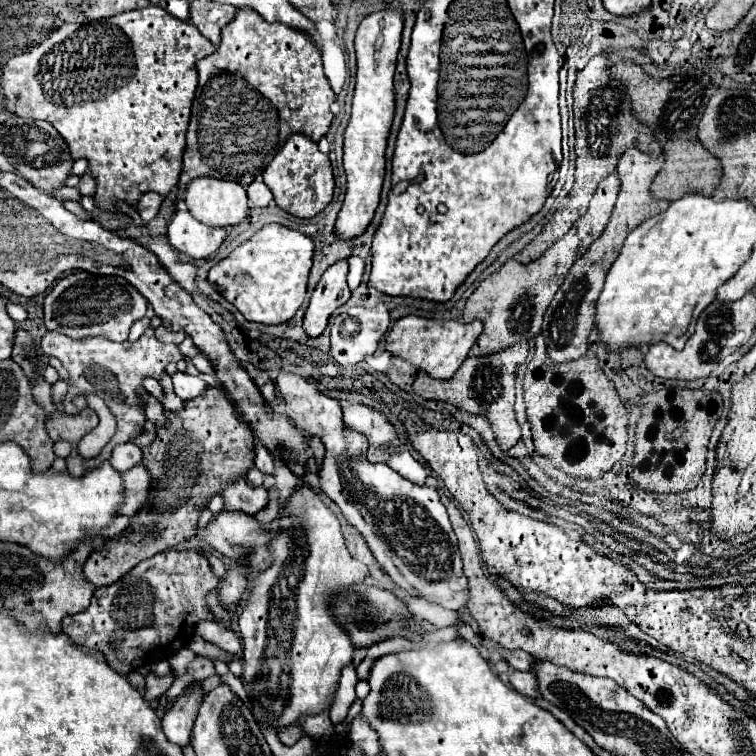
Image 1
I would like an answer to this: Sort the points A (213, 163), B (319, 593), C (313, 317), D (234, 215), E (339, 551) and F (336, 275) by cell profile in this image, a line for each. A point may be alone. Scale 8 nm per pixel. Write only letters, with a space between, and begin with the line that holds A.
A
B E
C F
D

